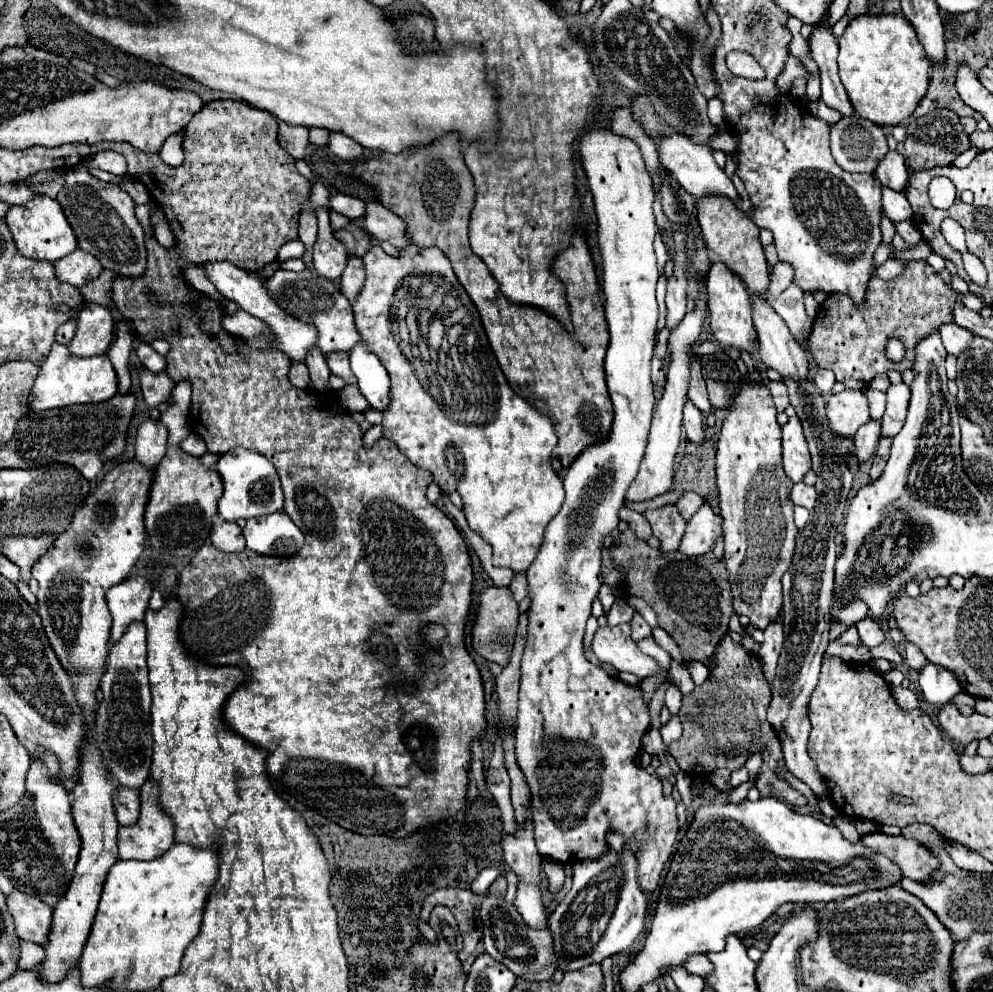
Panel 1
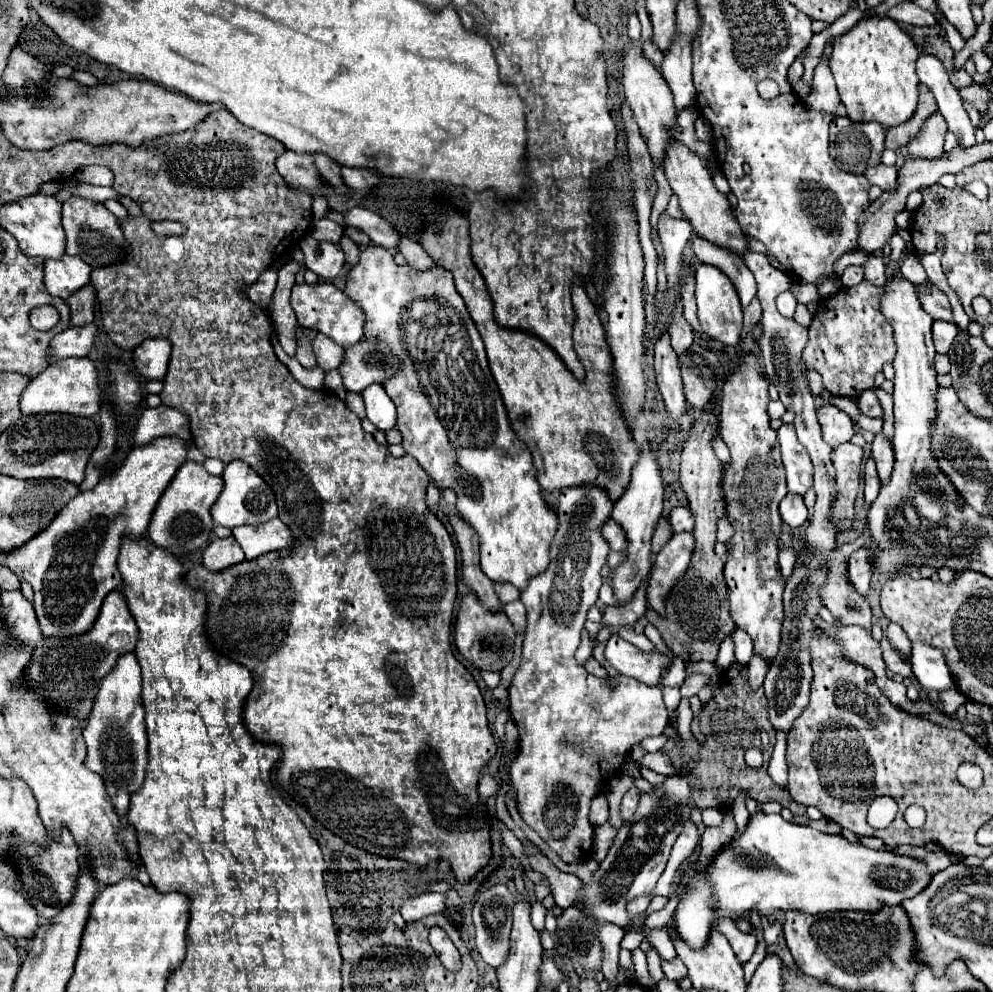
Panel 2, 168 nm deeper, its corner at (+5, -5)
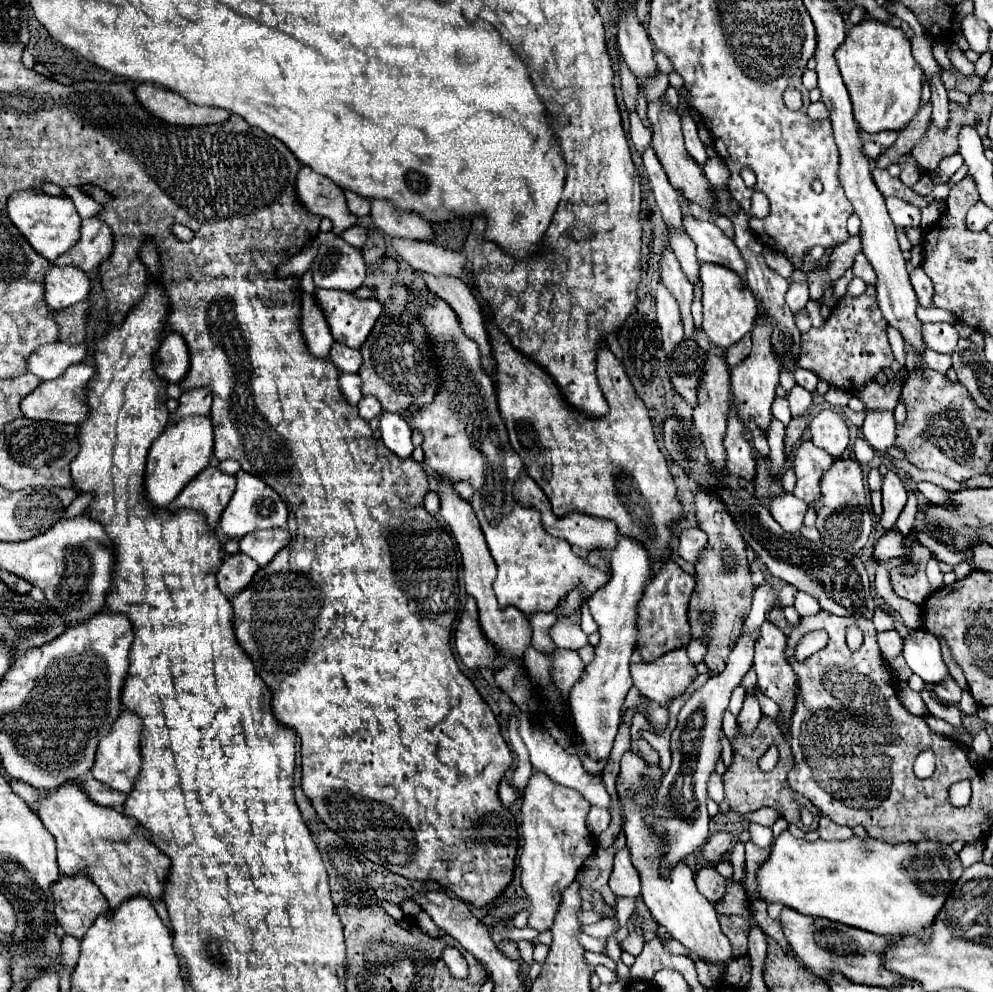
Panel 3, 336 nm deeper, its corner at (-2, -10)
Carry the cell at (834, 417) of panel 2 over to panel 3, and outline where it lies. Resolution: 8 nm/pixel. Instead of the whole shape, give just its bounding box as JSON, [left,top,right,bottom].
[810,408,850,458]

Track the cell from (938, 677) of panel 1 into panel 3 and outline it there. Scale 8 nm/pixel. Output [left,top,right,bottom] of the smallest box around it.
[902,628,948,684]

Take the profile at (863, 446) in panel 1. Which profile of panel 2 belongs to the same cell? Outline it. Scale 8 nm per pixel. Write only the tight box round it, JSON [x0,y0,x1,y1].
[833,443,863,531]

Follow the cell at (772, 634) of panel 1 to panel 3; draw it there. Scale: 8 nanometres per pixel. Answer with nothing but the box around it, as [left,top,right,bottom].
[738,694,762,736]

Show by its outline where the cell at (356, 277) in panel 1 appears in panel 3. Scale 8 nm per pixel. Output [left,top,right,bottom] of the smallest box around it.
[342,226,368,248]

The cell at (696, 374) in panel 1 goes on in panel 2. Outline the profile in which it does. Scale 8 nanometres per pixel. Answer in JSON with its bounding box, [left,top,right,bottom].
[669,301,693,357]

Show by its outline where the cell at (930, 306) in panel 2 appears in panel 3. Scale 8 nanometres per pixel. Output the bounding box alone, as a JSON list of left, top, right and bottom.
[910,268,932,308]

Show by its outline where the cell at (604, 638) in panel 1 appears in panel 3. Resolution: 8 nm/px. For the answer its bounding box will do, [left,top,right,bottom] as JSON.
[630,648,698,706]

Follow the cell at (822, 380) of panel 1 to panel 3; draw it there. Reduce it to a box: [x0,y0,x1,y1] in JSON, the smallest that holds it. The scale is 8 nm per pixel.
[794,368,818,392]

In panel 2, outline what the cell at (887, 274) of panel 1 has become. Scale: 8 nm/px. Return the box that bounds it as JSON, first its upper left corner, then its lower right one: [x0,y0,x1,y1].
[863,255,887,287]

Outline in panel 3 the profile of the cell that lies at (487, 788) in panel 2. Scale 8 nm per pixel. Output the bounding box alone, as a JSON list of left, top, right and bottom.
[500,780,518,806]

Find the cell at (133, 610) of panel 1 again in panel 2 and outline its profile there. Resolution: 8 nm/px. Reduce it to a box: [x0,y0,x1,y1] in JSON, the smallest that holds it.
[25,589,139,719]

